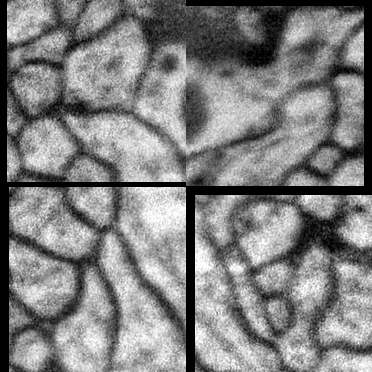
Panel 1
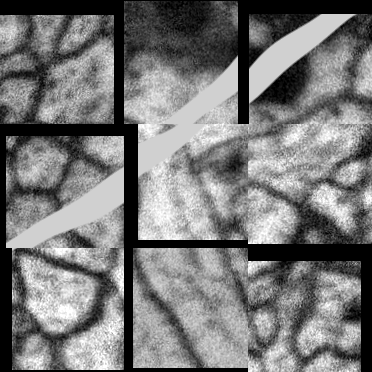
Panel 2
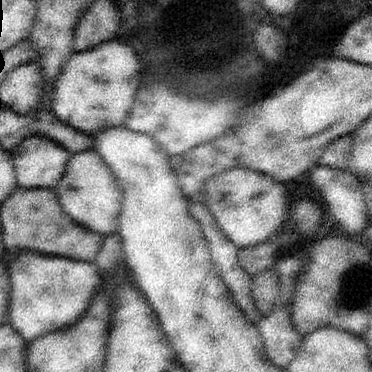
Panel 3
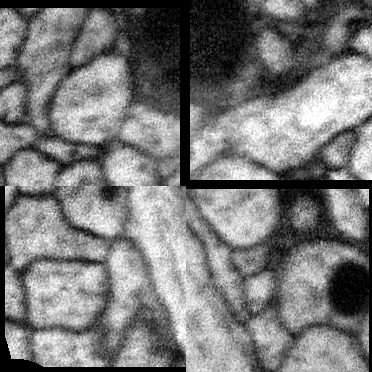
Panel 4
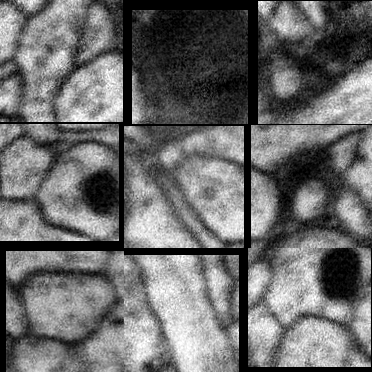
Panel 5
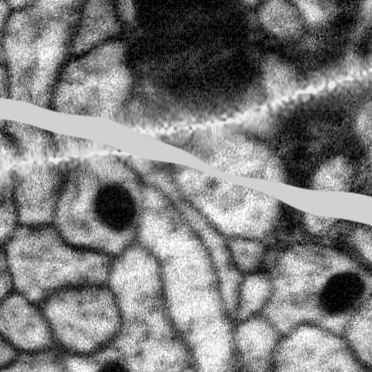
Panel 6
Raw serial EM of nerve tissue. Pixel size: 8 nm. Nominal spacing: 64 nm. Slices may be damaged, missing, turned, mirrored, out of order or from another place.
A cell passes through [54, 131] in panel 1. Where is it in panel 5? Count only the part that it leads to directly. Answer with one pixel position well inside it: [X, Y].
[23, 164]

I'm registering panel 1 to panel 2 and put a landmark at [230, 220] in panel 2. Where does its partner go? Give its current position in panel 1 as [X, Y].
[219, 227]

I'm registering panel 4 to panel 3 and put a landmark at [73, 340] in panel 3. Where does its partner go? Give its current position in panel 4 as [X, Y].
[83, 330]

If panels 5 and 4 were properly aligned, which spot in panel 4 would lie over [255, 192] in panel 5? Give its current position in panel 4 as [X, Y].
[249, 193]

